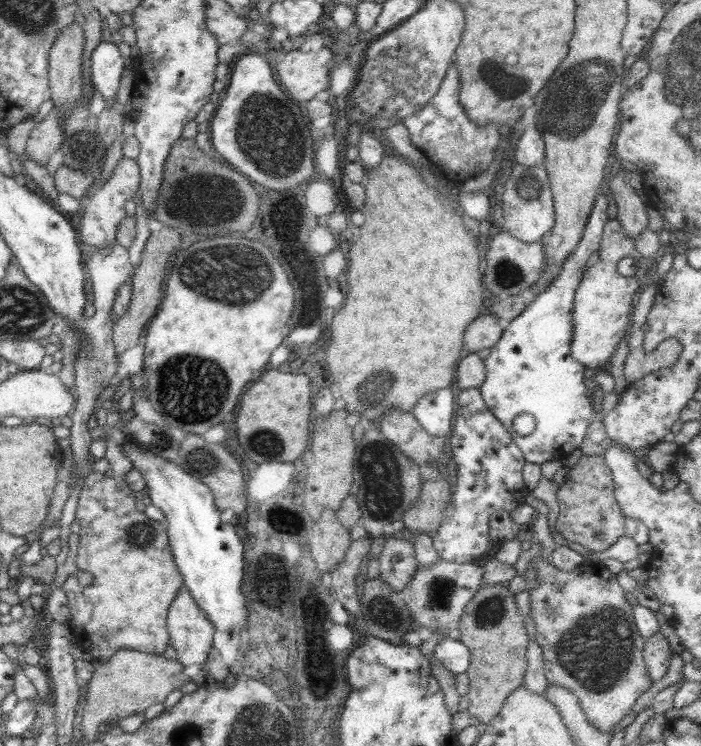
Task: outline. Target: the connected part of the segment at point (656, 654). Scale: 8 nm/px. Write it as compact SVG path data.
M660 632L645 639L643 656L652 683L658 682L671 664L673 649L670 649L668 643L667 638Z

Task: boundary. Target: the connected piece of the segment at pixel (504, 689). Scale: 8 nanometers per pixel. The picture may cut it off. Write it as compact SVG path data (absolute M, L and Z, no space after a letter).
M506 581L481 584L458 622L459 641L470 652L470 666L466 669L470 679L468 712L476 723L490 724L490 720L500 712L504 700L524 684L529 637L516 604L516 594L509 591L509 584Z

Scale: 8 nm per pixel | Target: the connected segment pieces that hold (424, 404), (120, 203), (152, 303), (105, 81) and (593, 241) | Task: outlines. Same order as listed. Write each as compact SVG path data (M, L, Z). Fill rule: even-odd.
M454 387L440 388L422 396L412 408L414 418L429 436L450 438L453 422L456 421L455 396Z
M122 157L116 162L116 167L112 170L110 177L104 183L98 183L96 191L89 193L90 197L80 199L82 218L78 230L85 251L100 249L100 247L116 241L116 229L126 216L124 204L137 194L140 179L137 161L133 158Z
M161 230L151 232L141 253L140 263L134 269L130 284L132 286L131 302L123 316L114 319L112 342L116 346L116 353L123 354L125 350L138 344L144 326L150 323L161 303L162 290L160 290L164 274L166 274L166 261L171 252L176 251L182 243L182 236L177 232Z
M100 42L92 51L91 83L106 101L105 108L112 108L117 102L120 78L125 69L125 58L120 55L114 43Z
M598 194L590 216L586 221L582 238L576 249L568 255L568 260L562 263L560 273L549 282L549 286L512 322L504 325L502 337L490 349L489 356L483 360L485 365L485 381L480 388L481 396L488 410L496 416L497 420L508 430L513 442L518 445L525 458L525 462L542 464L550 460L563 461L570 454L580 448L588 427L592 423L593 404L590 404L589 390L584 384L584 366L571 356L571 343L573 340L573 307L575 293L580 287L580 280L584 276L584 268L588 258L598 251L602 240L606 221L613 215L610 198ZM520 414L530 414L534 418L536 428L528 436L519 436L513 428L513 420Z

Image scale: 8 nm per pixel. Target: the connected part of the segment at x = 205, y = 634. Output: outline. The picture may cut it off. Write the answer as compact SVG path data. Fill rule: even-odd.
M183 587L168 610L168 632L172 648L177 652L176 660L184 667L192 666L192 664L204 666L209 650L213 647L212 638L215 631L216 628L212 626L208 616L198 608L188 589Z

